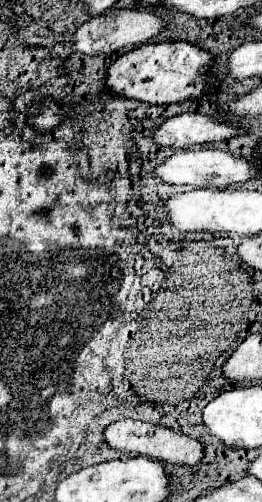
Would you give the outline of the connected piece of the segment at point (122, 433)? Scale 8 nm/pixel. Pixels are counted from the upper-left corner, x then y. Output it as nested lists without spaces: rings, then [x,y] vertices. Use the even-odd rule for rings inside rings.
[[[117,420],[103,430],[103,438],[113,450],[127,450],[129,454],[143,454],[151,460],[171,464],[197,464],[203,458],[203,444],[191,436],[177,434],[165,426],[155,426],[141,420]]]

